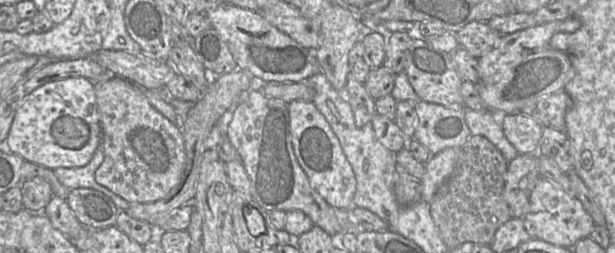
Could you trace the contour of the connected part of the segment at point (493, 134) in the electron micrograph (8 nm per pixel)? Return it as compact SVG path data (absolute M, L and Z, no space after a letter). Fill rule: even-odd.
M465 110L465 121L471 135L482 135L486 137L510 162L519 153L507 140L503 133L501 120L505 114L491 113L489 111Z

